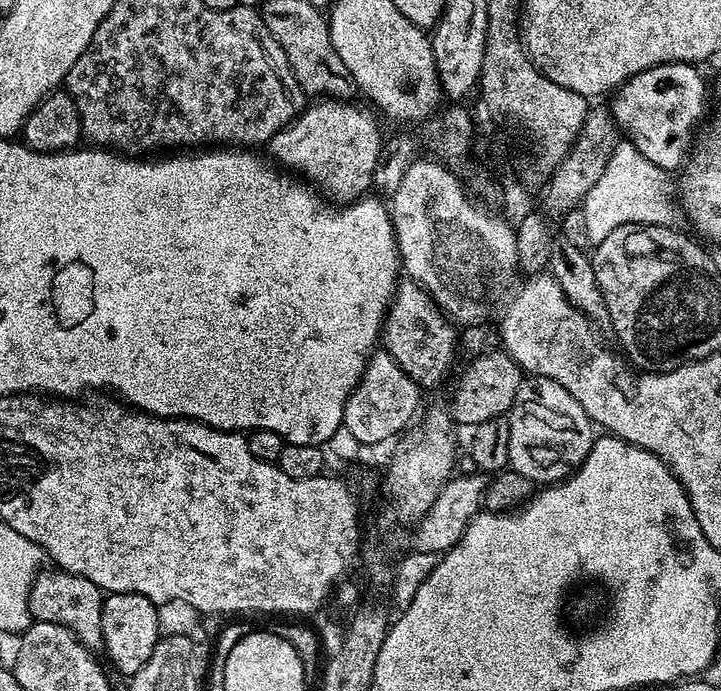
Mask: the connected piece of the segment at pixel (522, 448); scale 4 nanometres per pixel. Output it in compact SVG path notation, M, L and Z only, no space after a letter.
M528 376L521 381L508 420L510 424L509 467L528 477L534 484L547 486L567 480L588 457L592 443L598 439L597 433L592 433L594 425L584 407L574 402L571 394L562 386L558 386L558 382L541 376Z

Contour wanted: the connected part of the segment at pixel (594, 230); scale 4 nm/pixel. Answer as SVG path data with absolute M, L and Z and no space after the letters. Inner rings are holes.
M627 142L617 143L616 149L610 154L610 162L606 162L606 170L602 170L602 176L586 194L582 207L586 214L586 234L587 243L595 246L602 242L602 238L607 238L611 232L618 230L618 226L627 224L662 224L665 226L675 225L676 212L678 216L678 188L677 185L668 178L669 173L665 169L654 166L638 146Z

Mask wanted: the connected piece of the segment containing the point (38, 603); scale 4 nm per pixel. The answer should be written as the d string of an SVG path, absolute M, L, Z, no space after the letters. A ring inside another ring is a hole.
M42 570L32 583L28 605L32 611L33 621L45 620L58 626L66 626L88 648L100 650L104 647L102 638L102 606L105 593L90 578L76 576L72 572L59 570Z

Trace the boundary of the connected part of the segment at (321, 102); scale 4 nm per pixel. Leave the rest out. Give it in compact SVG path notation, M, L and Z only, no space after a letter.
M331 98L313 99L282 131L274 134L274 138L266 145L267 151L272 151L281 160L279 163L285 169L299 174L317 189L322 190L325 197L336 202L351 202L360 199L371 189L368 188L371 184L373 187L377 179L378 169L382 163L380 147L383 146L384 140L380 137L380 124L376 121L377 113L367 103L364 103L365 105L356 103L352 100Z

